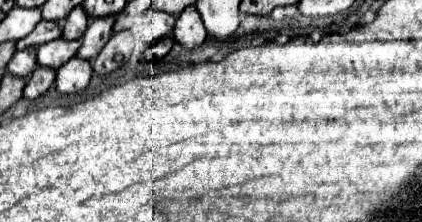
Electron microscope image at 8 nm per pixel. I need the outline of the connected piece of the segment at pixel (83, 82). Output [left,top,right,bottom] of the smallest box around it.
[55,59,91,93]

